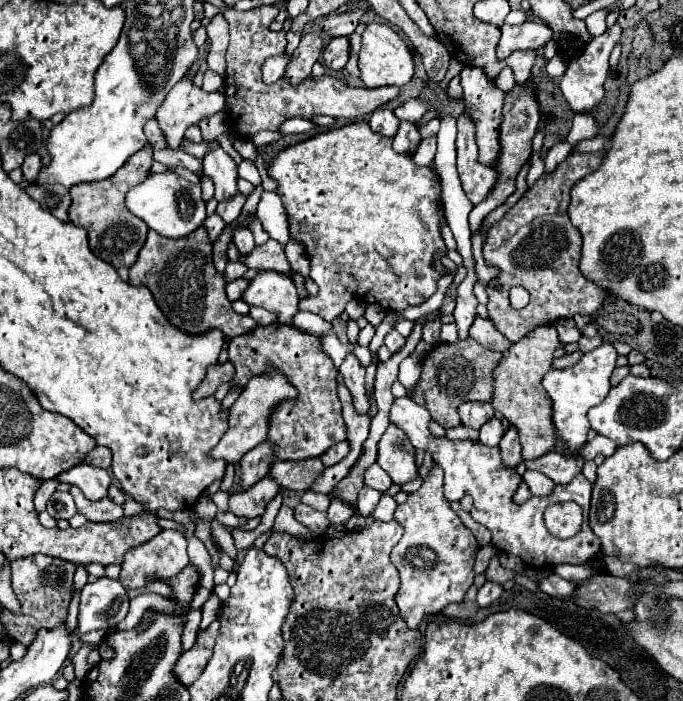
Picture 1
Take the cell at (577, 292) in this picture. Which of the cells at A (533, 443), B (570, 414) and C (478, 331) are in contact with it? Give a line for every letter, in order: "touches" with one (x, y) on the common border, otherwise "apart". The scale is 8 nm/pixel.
A: touches (532, 330)
B: apart
C: touches (500, 332)

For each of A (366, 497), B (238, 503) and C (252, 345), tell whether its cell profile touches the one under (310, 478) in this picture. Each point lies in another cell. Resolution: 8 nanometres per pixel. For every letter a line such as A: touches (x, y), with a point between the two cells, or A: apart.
A: apart
B: touches (276, 479)
C: touches (298, 459)

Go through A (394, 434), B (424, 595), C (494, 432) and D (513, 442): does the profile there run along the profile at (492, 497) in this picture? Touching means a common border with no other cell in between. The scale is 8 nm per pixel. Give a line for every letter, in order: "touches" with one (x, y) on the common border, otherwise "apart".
A: touches (405, 434)
B: touches (443, 481)
C: touches (487, 445)
D: touches (503, 459)

